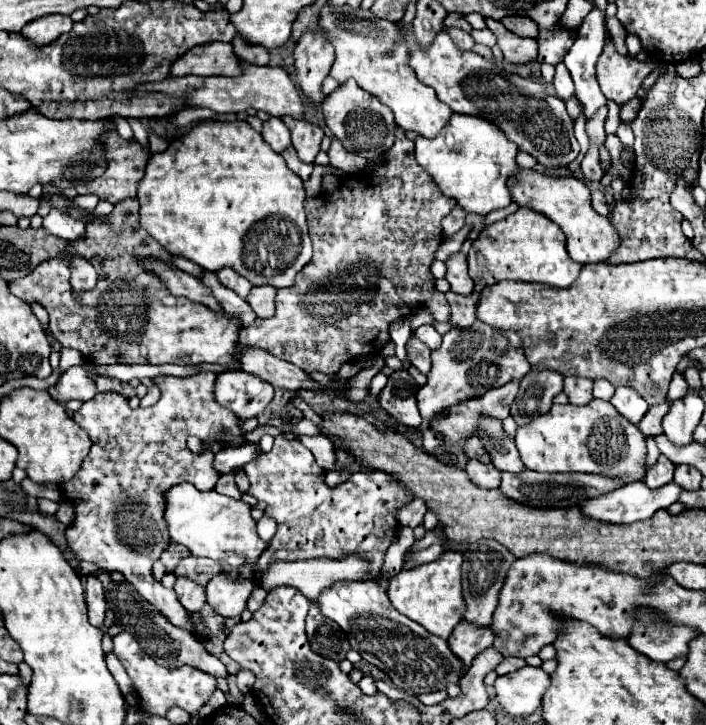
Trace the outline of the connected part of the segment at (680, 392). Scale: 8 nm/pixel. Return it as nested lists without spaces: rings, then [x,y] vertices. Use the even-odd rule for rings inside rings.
[[[674,371],[674,377],[672,377],[672,383],[670,383],[670,391],[668,391],[668,401],[684,397],[686,391],[688,391],[688,383],[686,383],[684,375],[680,371]]]

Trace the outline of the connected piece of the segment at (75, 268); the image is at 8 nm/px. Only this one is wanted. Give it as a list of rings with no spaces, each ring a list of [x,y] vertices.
[[[76,257],[76,259],[72,261],[72,265],[70,265],[70,271],[72,271],[70,283],[75,296],[94,289],[94,285],[96,285],[96,271],[94,271],[94,267],[92,267],[86,259]]]

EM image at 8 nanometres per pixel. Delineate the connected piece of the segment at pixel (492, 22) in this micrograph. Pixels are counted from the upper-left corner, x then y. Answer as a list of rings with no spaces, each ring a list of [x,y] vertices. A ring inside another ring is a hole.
[[[486,19],[486,27],[496,35],[498,47],[504,53],[504,59],[508,63],[528,63],[536,59],[538,53],[538,43],[528,37],[518,37],[510,33],[500,21],[496,19]]]

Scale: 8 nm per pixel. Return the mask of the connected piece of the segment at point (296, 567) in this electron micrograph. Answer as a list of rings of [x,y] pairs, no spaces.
[[[350,553],[346,557],[340,557],[338,561],[328,557],[320,557],[314,561],[274,561],[274,565],[266,569],[266,577],[262,577],[262,581],[254,577],[254,583],[266,591],[280,585],[290,585],[300,589],[302,595],[306,595],[310,601],[318,599],[318,593],[322,593],[322,589],[328,589],[338,581],[366,581],[366,559],[358,557],[358,553]]]

